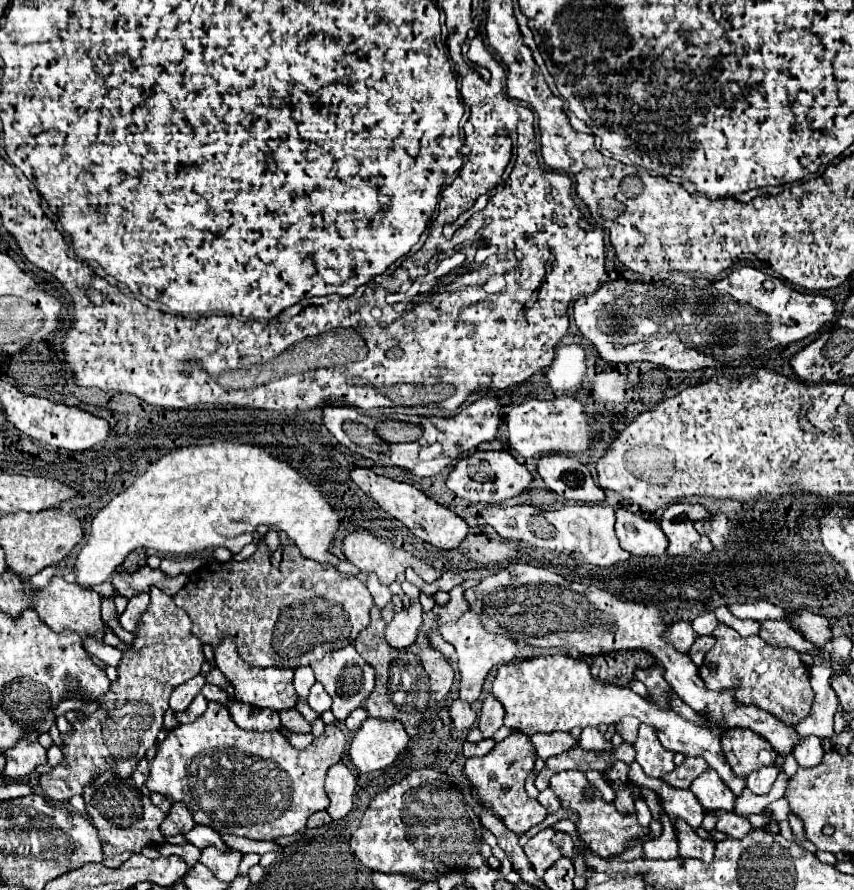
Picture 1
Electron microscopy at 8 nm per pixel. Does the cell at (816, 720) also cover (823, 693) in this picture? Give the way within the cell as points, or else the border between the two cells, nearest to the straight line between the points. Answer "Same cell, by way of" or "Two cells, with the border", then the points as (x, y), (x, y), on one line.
Same cell, by way of (821, 707)

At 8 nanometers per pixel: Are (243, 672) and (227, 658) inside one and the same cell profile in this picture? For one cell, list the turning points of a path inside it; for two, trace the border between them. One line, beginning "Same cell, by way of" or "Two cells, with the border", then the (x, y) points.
Same cell, by way of (233, 668)

